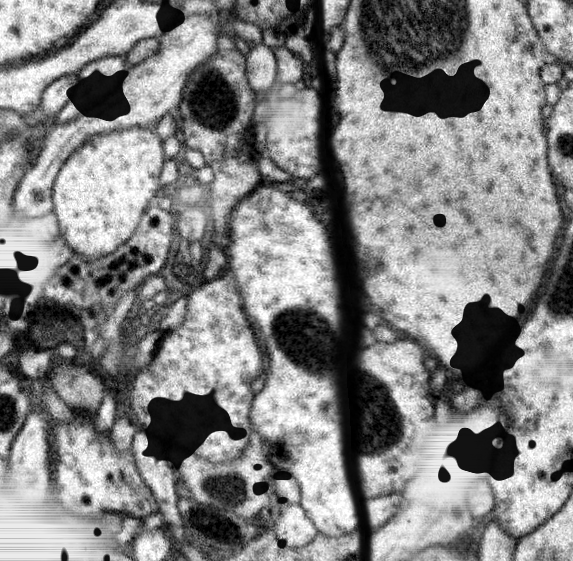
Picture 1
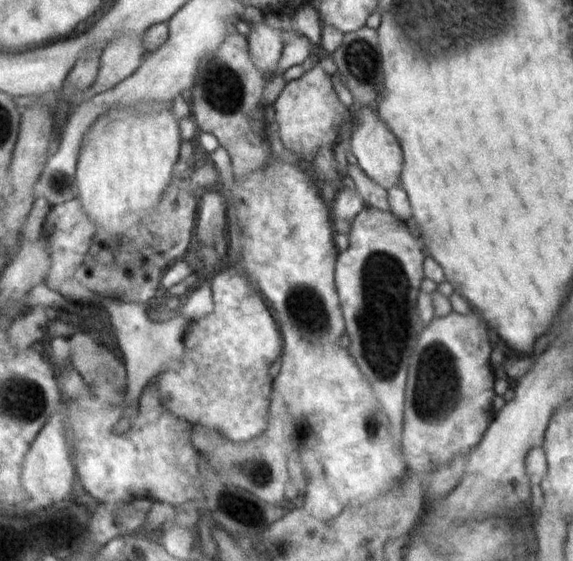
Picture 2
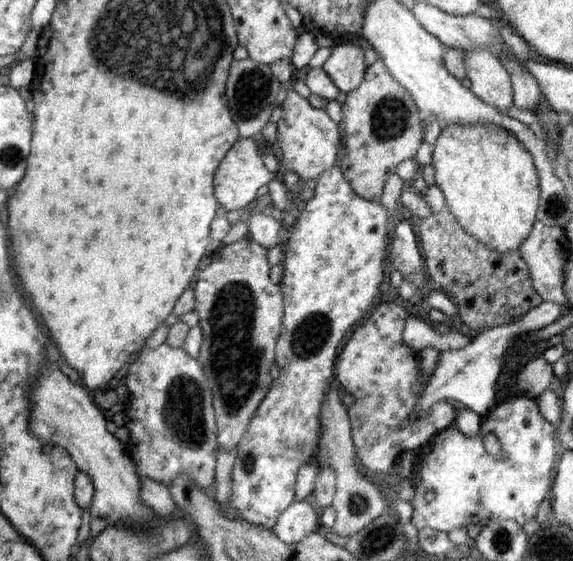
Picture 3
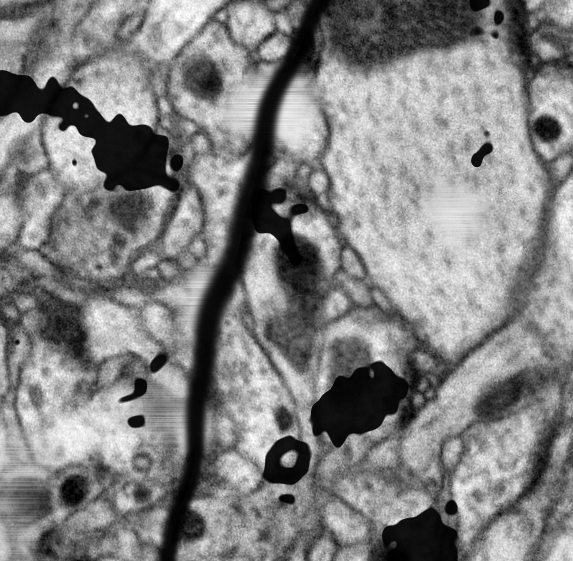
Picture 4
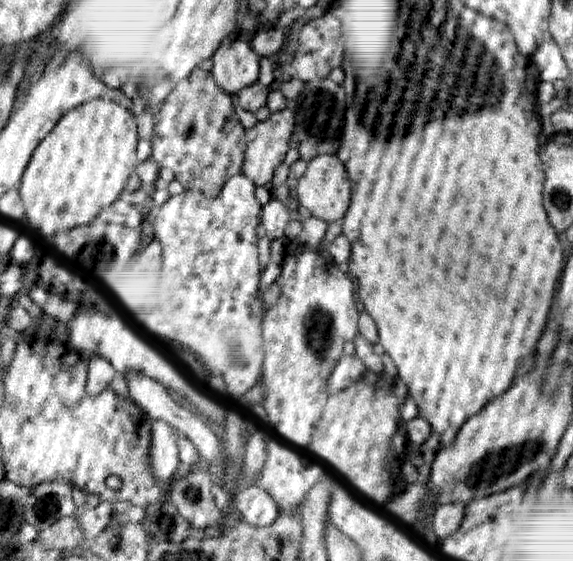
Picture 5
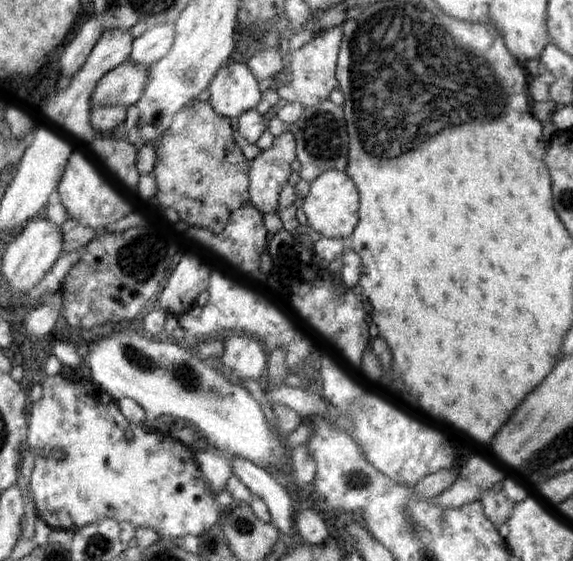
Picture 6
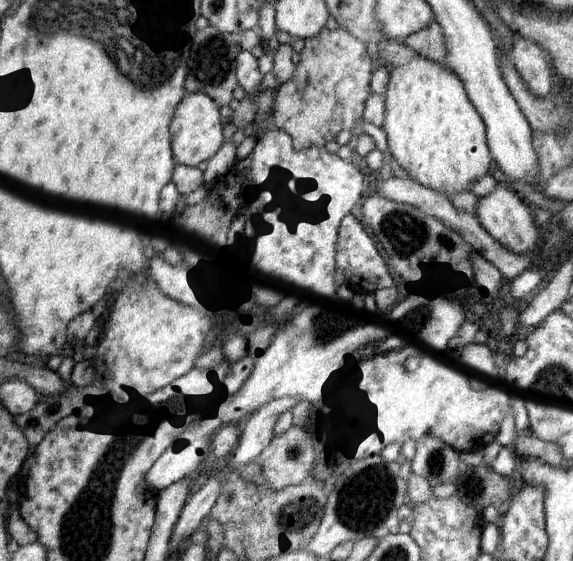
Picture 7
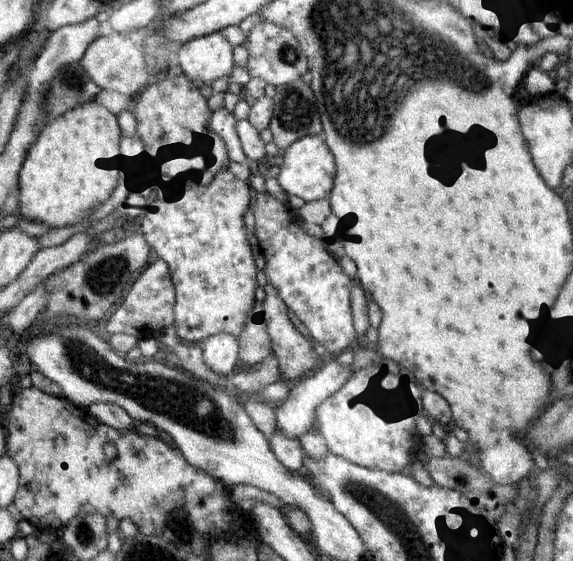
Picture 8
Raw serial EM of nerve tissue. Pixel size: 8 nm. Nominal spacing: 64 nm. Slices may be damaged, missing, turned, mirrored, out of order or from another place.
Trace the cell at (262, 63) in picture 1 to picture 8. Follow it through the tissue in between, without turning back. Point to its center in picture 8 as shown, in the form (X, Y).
(210, 58)

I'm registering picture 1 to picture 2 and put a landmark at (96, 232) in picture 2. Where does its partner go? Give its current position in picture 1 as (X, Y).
(75, 245)

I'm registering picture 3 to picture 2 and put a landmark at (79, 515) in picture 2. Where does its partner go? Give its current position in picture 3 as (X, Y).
(542, 540)

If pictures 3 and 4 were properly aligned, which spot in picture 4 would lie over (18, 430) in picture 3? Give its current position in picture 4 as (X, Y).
(526, 402)

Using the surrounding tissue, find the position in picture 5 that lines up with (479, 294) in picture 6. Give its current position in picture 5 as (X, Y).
(464, 285)

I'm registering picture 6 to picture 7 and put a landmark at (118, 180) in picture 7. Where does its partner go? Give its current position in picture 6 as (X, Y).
(404, 249)

